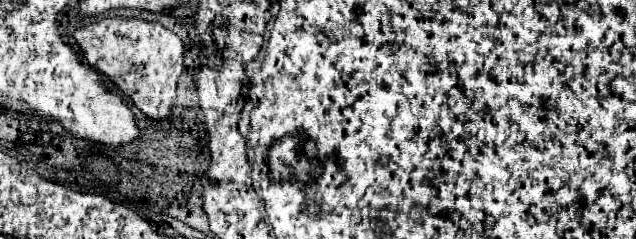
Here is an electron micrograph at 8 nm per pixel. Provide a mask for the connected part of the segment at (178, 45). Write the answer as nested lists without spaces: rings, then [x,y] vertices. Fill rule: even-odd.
[[[103,18],[77,28],[73,37],[89,64],[121,88],[145,116],[163,120],[171,114],[177,78],[183,72],[183,42],[171,30],[137,18]]]

